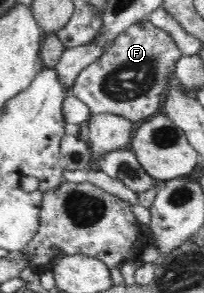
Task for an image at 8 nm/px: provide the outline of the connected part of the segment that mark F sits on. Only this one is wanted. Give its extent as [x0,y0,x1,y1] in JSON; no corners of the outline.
[70,19,183,123]

